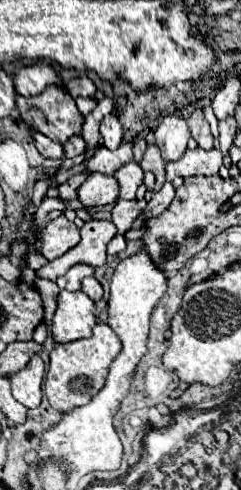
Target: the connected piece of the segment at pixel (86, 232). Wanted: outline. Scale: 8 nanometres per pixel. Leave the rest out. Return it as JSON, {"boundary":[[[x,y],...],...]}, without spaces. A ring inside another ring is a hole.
{"boundary":[[[91,220],[85,222],[81,228],[81,242],[71,248],[61,258],[47,262],[35,274],[39,278],[57,280],[75,264],[89,264],[89,266],[103,266],[107,256],[107,244],[115,236],[115,224],[109,220]]]}

